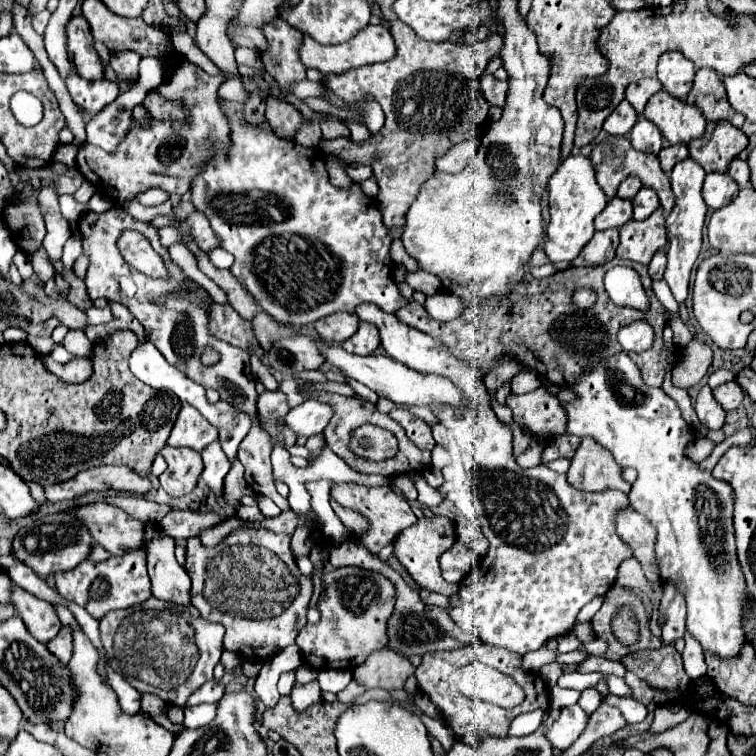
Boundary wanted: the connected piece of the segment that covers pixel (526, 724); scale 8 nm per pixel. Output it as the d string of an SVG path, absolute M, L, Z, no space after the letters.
M532 711L532 713L526 713L526 715L518 715L510 729L508 729L508 735L512 737L522 737L522 735L530 735L532 731L536 731L542 723L542 711Z

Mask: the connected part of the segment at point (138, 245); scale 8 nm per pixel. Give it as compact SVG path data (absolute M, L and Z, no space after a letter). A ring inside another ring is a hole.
M123 232L117 242L120 253L132 267L146 273L148 277L168 277L168 269L162 257L152 249L150 241L139 232Z

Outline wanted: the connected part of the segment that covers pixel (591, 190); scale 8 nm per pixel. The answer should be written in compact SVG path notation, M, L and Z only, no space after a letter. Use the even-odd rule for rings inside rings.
M570 155L558 171L550 177L550 215L552 221L548 225L548 239L544 243L544 251L552 263L558 261L574 261L582 247L594 235L594 217L604 209L608 197L600 191L590 159L584 155Z

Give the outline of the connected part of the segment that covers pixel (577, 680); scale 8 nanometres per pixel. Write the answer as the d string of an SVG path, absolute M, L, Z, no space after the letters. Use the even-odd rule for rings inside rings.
M564 673L560 679L558 679L558 685L560 687L566 687L566 689L578 689L578 691L584 691L584 689L590 689L590 687L596 687L596 683L600 681L602 673Z

